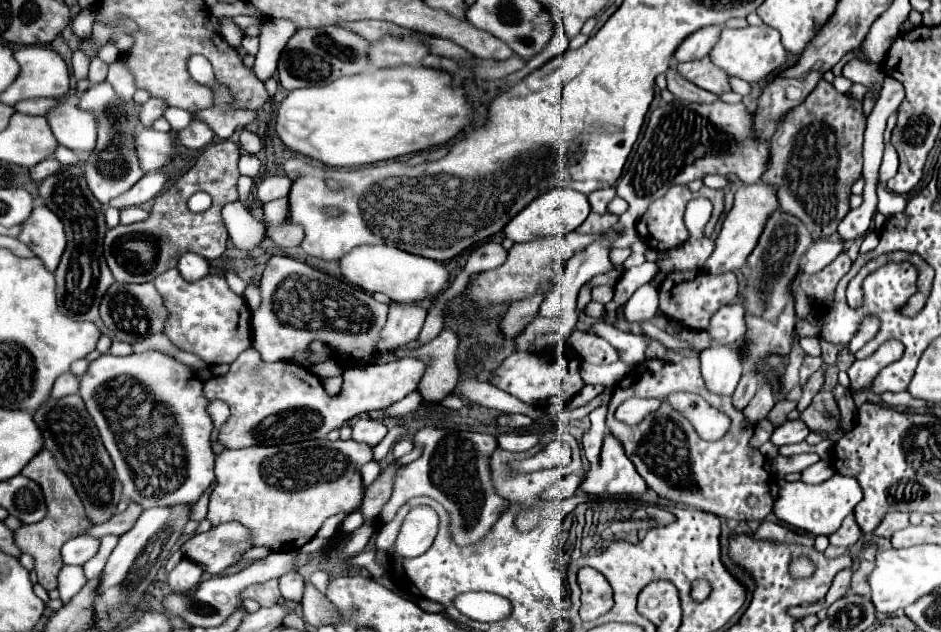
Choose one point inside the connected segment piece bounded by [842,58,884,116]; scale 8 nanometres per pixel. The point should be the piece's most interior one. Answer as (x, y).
(858, 71)

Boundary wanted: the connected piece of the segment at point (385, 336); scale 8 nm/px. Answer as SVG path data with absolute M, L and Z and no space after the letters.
M392 304L386 326L380 332L378 348L382 348L382 352L404 348L418 338L424 318L426 310L418 304Z

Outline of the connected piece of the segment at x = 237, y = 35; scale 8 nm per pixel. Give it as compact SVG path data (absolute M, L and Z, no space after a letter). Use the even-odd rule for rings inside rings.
M220 18L220 32L224 36L224 40L232 46L232 48L240 48L240 42L242 42L242 32L240 28L232 22L232 18Z

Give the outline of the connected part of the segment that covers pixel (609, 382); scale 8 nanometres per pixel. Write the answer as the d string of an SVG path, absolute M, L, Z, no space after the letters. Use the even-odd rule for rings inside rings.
M582 360L580 372L584 372L584 382L586 384L601 384L606 388L614 388L616 382L620 382L622 378L626 378L626 374L630 372L630 368L618 360L614 364L609 365L590 365Z

